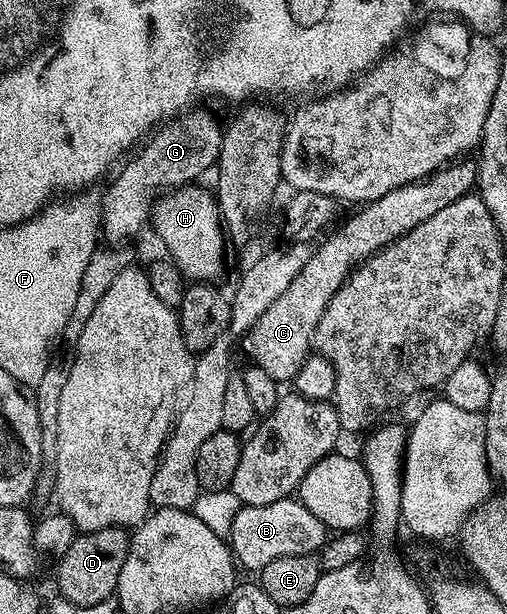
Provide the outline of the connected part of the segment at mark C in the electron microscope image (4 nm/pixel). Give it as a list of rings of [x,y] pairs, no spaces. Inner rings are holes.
[[[468,161],[449,162],[420,182],[394,188],[394,192],[386,192],[386,196],[377,202],[361,205],[357,209],[360,211],[350,215],[341,230],[330,238],[325,237],[319,243],[321,246],[317,245],[313,249],[310,260],[306,260],[306,268],[302,268],[302,272],[290,280],[286,290],[262,312],[262,316],[258,316],[256,323],[244,335],[242,345],[252,357],[251,365],[262,368],[262,372],[266,372],[266,376],[270,376],[277,384],[291,383],[312,350],[314,328],[334,292],[347,280],[357,264],[372,257],[377,250],[384,249],[391,242],[396,242],[406,232],[418,228],[418,224],[430,220],[430,216],[442,212],[446,204],[454,204],[454,200],[469,193],[476,186],[477,163]]]

